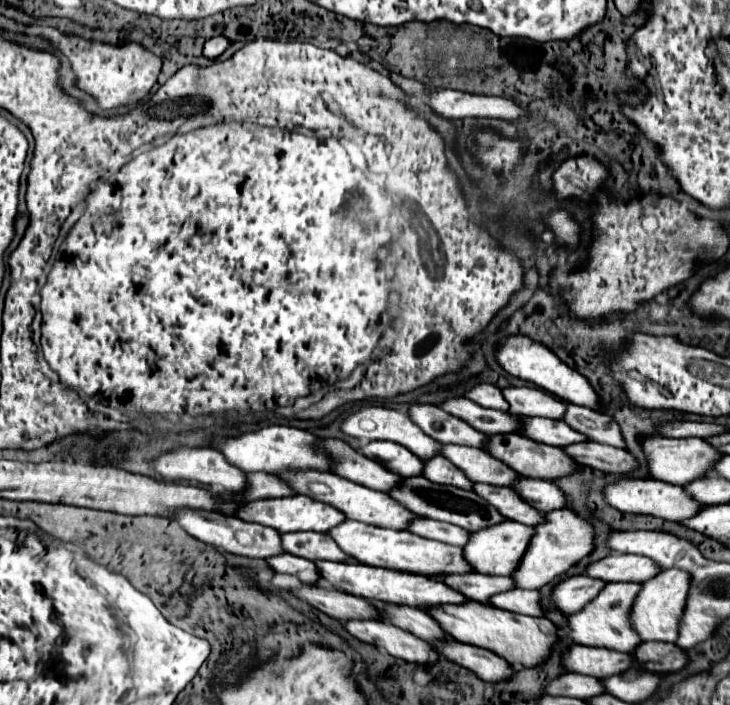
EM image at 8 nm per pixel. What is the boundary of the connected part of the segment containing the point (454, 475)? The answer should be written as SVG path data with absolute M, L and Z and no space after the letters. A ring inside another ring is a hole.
M433 457L425 461L423 475L433 483L447 483L447 485L473 489L473 481L469 481L465 473L457 471L457 467L453 467L445 457Z

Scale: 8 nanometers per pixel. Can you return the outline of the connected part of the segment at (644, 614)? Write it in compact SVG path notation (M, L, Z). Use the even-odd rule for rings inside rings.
M677 569L663 571L641 585L631 621L643 641L677 641L677 623L681 621L681 611L685 611L685 595L689 595L689 575Z

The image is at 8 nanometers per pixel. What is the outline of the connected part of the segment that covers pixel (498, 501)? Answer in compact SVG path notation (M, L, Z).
M475 483L475 493L487 499L493 507L501 511L501 515L509 517L511 521L525 523L525 525L541 523L541 513L535 507L529 507L529 503L525 503L525 499L521 499L513 489Z

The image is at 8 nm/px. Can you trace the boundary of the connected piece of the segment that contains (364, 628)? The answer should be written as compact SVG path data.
M347 621L347 631L365 643L385 647L393 657L405 659L409 663L423 665L423 663L437 663L441 659L441 655L431 643L417 639L415 635L409 635L409 631L401 631L391 623Z

